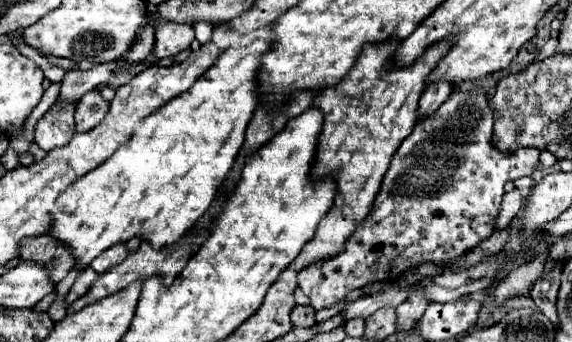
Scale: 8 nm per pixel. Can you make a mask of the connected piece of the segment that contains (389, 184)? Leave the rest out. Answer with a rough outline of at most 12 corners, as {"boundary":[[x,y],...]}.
{"boundary":[[482,89],[452,91],[394,153],[334,259],[298,271],[316,311],[494,233],[506,181]]}

